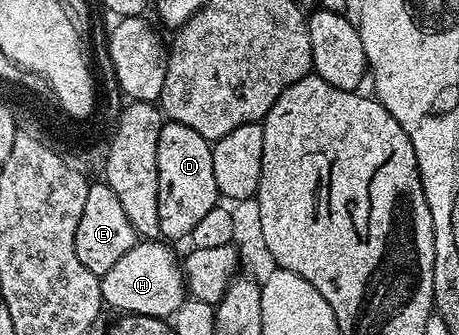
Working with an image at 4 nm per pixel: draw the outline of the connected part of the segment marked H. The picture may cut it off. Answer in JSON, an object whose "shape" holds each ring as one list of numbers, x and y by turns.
{"shape":[[142,239,135,243,122,258,100,279,102,299,107,306,119,309,119,314,173,318,174,312,188,299,183,262,161,240]]}

